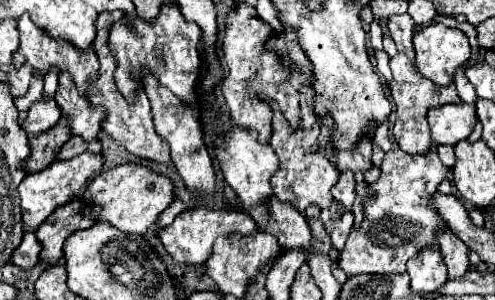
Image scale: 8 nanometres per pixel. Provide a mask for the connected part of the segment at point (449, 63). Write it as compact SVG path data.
M445 25L423 27L413 37L415 67L435 85L449 85L453 73L471 57L471 45L463 31Z

